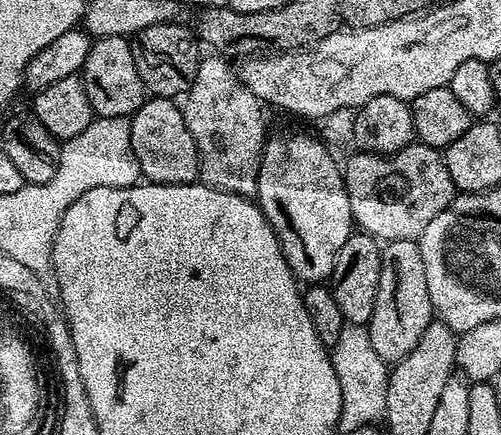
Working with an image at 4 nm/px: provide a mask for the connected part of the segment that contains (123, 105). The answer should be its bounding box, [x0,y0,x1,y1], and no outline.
[81,36,145,117]

